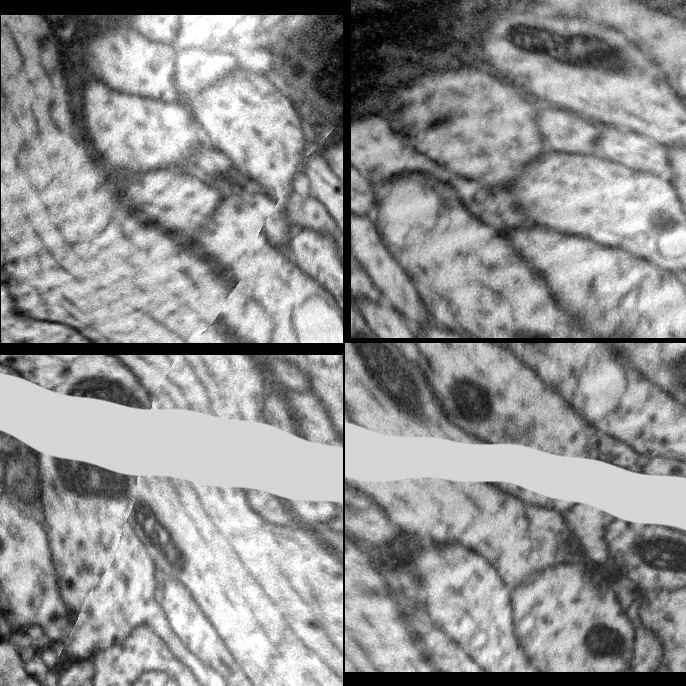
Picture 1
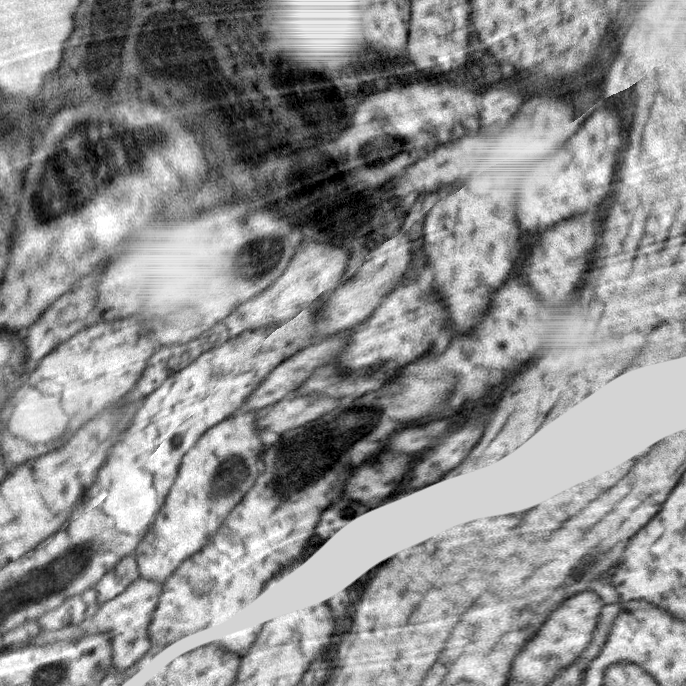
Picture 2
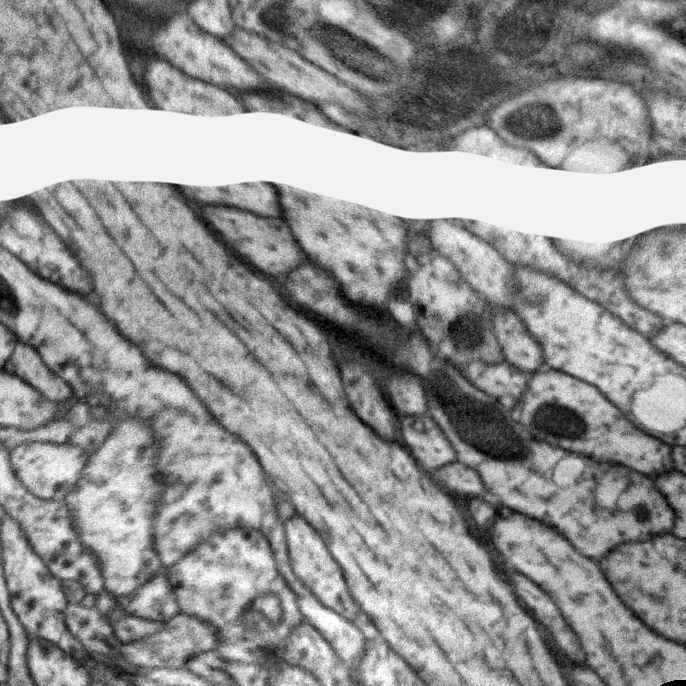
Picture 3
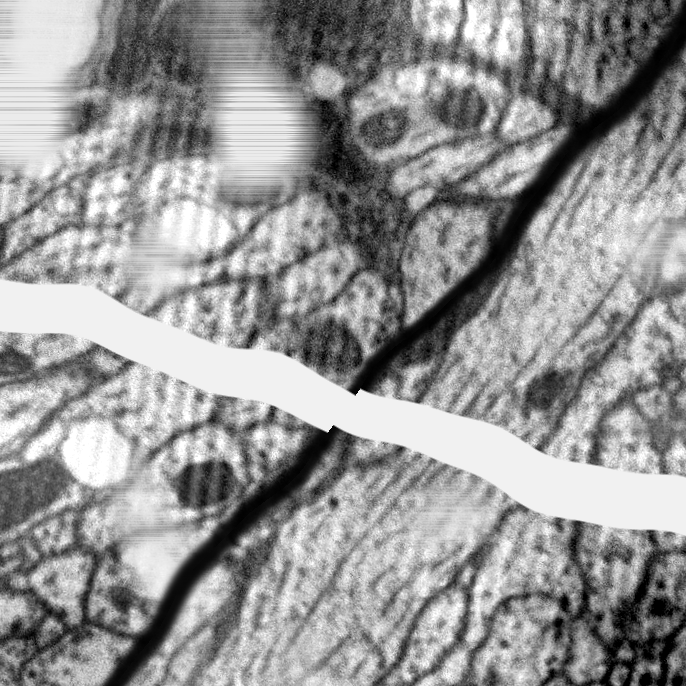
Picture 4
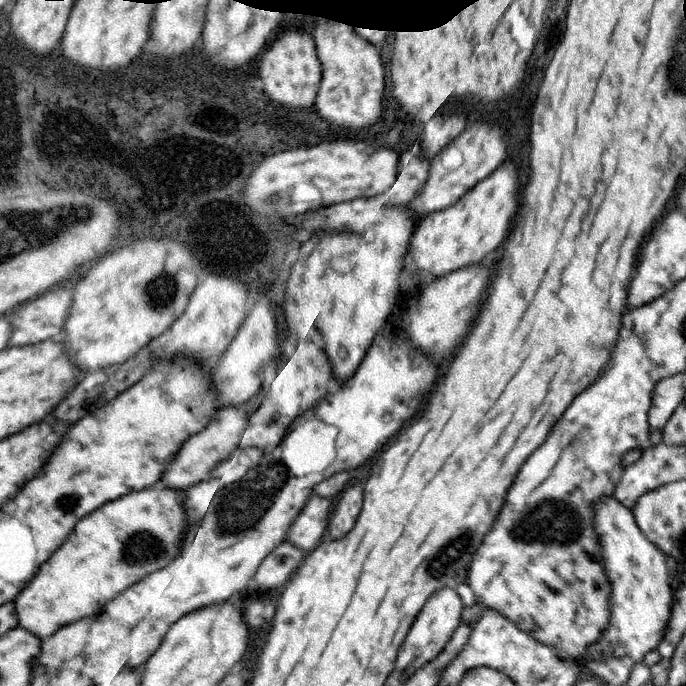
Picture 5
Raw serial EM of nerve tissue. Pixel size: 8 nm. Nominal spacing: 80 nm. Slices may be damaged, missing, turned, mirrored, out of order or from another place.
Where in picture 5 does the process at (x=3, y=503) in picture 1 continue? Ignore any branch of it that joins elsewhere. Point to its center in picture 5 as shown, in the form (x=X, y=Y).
(x=641, y=593)

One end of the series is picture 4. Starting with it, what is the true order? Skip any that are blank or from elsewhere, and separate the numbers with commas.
4, 3, 2, 5, 1

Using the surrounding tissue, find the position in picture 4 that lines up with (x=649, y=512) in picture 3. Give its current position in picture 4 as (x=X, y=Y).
(x=114, y=598)

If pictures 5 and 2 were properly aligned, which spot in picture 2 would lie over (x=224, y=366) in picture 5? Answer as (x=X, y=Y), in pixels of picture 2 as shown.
(x=362, y=281)

